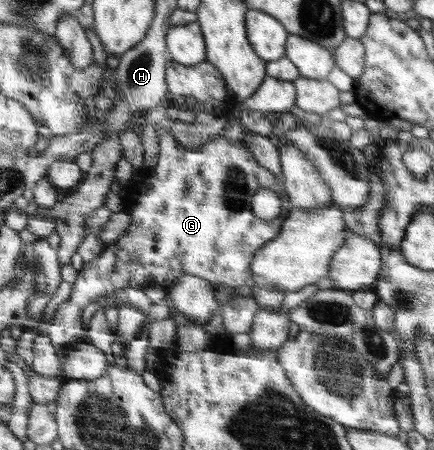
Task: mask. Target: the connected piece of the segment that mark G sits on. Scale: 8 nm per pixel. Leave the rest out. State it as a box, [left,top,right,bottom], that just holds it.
[44,131,288,353]

